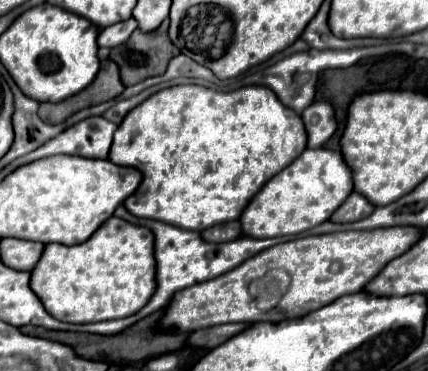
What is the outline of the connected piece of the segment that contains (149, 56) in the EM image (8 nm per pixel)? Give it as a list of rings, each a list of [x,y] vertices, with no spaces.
[[[167,22],[149,34],[135,30],[131,38],[135,40],[127,40],[111,50],[111,58],[119,64],[121,82],[125,86],[133,86],[145,78],[163,74],[169,60],[179,54],[179,50],[167,38]]]

